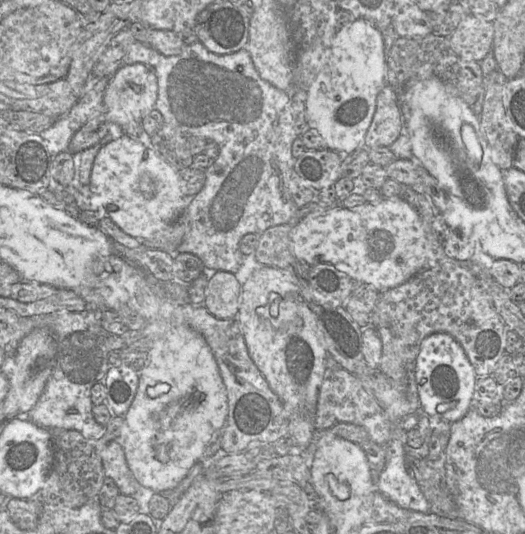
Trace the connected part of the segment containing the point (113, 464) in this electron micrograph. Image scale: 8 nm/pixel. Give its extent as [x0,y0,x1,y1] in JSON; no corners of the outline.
[101,441,155,515]

